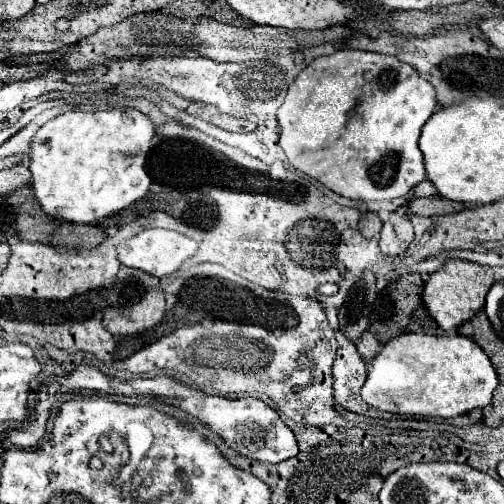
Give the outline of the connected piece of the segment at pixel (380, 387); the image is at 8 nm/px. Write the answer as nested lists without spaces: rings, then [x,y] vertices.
[[[400,334],[382,346],[378,356],[372,360],[368,378],[362,386],[362,400],[378,410],[410,416],[440,416],[454,418],[474,408],[484,408],[492,400],[492,392],[498,386],[496,370],[484,350],[466,336],[434,336],[434,334]]]

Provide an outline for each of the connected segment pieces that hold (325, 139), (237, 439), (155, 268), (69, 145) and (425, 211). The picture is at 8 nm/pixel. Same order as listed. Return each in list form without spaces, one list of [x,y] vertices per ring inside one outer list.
[[[336,50],[334,54],[330,56],[318,56],[314,58],[298,76],[296,80],[290,84],[288,88],[288,94],[286,94],[286,100],[284,104],[280,106],[278,110],[278,124],[282,126],[282,134],[280,134],[280,146],[282,150],[286,152],[288,156],[288,162],[316,178],[318,182],[322,182],[324,186],[328,186],[330,190],[334,190],[336,194],[340,196],[346,196],[346,198],[352,198],[352,200],[388,200],[388,198],[402,198],[404,194],[408,194],[418,182],[422,182],[426,178],[426,170],[424,170],[424,160],[422,160],[422,152],[418,148],[418,138],[420,138],[420,130],[424,126],[424,122],[432,116],[434,108],[438,106],[436,102],[436,90],[434,86],[422,78],[418,74],[418,70],[406,62],[400,62],[396,56],[386,56],[386,54],[376,54],[376,52],[364,52],[364,50]]]
[[[154,376],[154,378],[136,378],[130,380],[130,386],[136,394],[150,394],[158,398],[174,398],[174,404],[188,414],[200,418],[206,422],[216,434],[220,434],[228,446],[232,446],[236,452],[268,464],[284,462],[298,454],[298,442],[294,438],[294,432],[282,422],[278,412],[270,408],[266,402],[258,398],[242,398],[242,400],[228,400],[222,396],[210,396],[202,390],[194,390],[186,384],[182,384],[176,378],[170,376]]]
[[[148,228],[148,230],[142,230],[138,232],[136,236],[132,238],[126,238],[122,240],[118,246],[118,260],[124,264],[124,266],[130,266],[130,268],[138,268],[138,270],[144,270],[156,278],[164,278],[168,274],[174,274],[180,264],[184,260],[188,260],[190,256],[196,254],[198,250],[198,244],[180,234],[180,232],[174,232],[174,230],[162,230],[162,228]]]
[[[108,108],[96,112],[70,110],[50,120],[36,132],[30,150],[32,186],[42,210],[74,224],[94,224],[96,220],[116,214],[118,210],[144,198],[152,184],[152,178],[146,172],[146,158],[154,136],[156,126],[136,108]]]
[[[434,194],[434,196],[428,196],[428,198],[414,198],[414,200],[410,200],[408,208],[410,208],[410,212],[420,214],[420,216],[436,216],[436,214],[462,212],[466,206]]]

